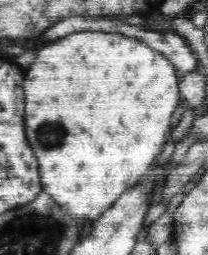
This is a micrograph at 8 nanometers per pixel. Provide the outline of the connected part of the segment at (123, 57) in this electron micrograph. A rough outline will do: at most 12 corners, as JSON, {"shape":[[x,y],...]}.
{"shape":[[74,32],[23,84],[43,191],[95,221],[180,104],[138,38]]}

